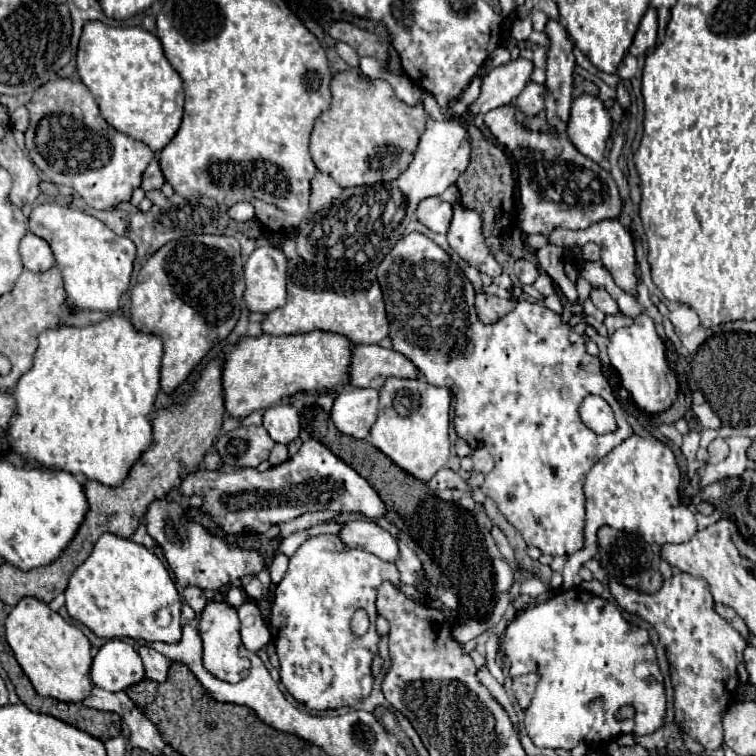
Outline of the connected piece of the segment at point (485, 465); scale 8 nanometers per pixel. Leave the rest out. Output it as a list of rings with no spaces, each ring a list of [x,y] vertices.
[[[477,448],[477,450],[473,452],[471,460],[473,460],[473,466],[475,466],[477,472],[487,474],[487,472],[493,468],[493,458],[489,456],[489,452],[487,452],[485,448]]]

